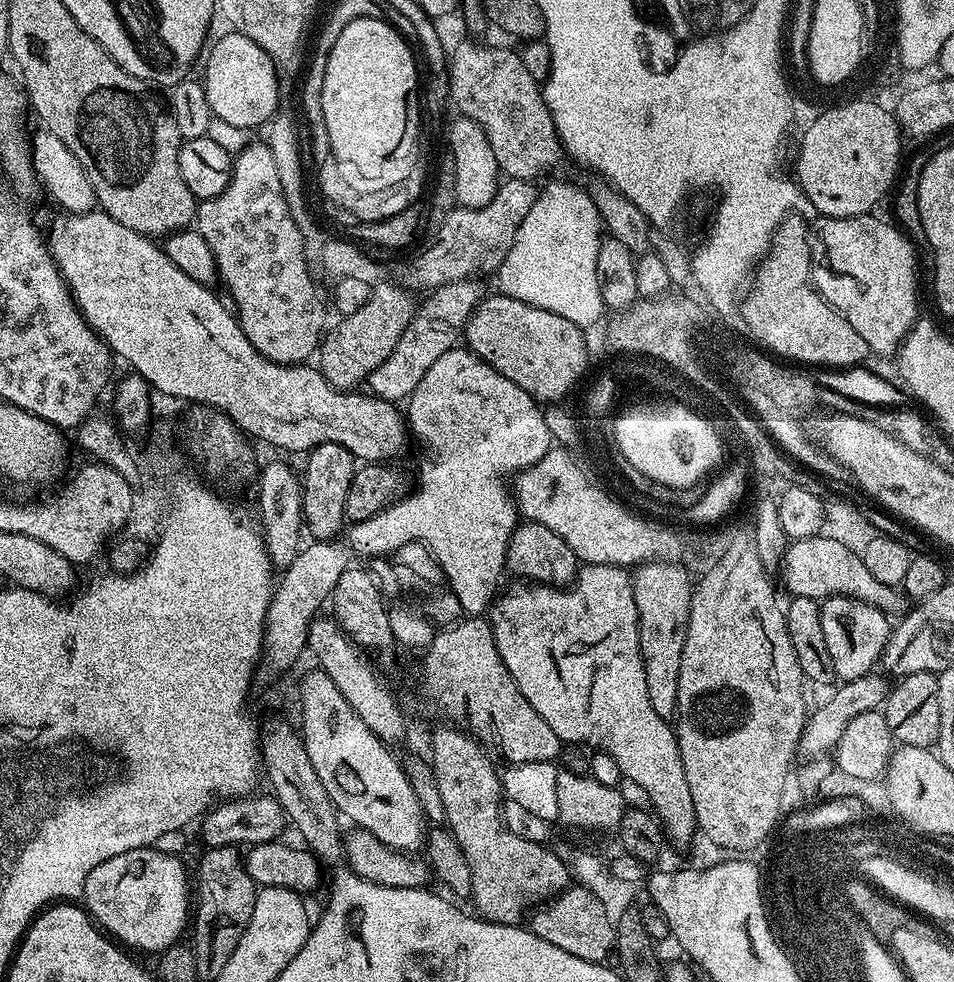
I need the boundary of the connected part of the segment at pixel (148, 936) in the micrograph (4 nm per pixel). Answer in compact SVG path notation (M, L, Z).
M155 846L118 854L90 870L82 897L83 907L121 945L163 953L183 937L180 935L184 932L184 923L190 920L190 872L188 876L182 861L179 855L162 853Z

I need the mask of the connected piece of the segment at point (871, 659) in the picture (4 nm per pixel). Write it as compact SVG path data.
M829 596L821 603L820 613L822 631L826 637L826 647L830 649L830 659L834 662L837 681L862 678L881 663L893 625L888 624L889 617L879 608L872 608L846 596Z

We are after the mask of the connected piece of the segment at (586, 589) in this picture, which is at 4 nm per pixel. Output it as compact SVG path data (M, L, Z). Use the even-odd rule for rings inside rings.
M584 564L577 571L575 580L571 581L567 587L549 586L544 582L516 582L513 588L506 588L497 595L490 609L490 623L498 646L498 654L502 654L502 662L506 662L506 670L510 670L518 690L522 690L526 702L530 702L530 706L534 706L534 710L538 710L538 714L542 714L542 722L546 722L546 726L550 726L550 730L554 730L554 734L558 734L558 738L565 745L589 744L589 749L599 749L599 751L610 754L610 758L614 758L614 762L618 762L621 777L630 783L638 783L649 794L654 815L660 821L665 837L671 843L672 840L676 844L690 843L695 836L698 836L694 798L690 798L690 785L686 783L686 766L682 766L682 754L678 750L673 725L654 711L654 706L650 706L650 694L646 694L646 670L640 649L640 615L638 606L634 602L634 590L629 569L619 564Z

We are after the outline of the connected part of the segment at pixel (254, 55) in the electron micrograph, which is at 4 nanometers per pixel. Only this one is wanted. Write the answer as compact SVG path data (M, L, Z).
M228 30L212 48L204 64L202 83L206 90L206 102L210 102L213 116L230 122L230 126L255 130L259 124L267 125L280 107L282 91L276 77L278 65L271 55L248 37Z

